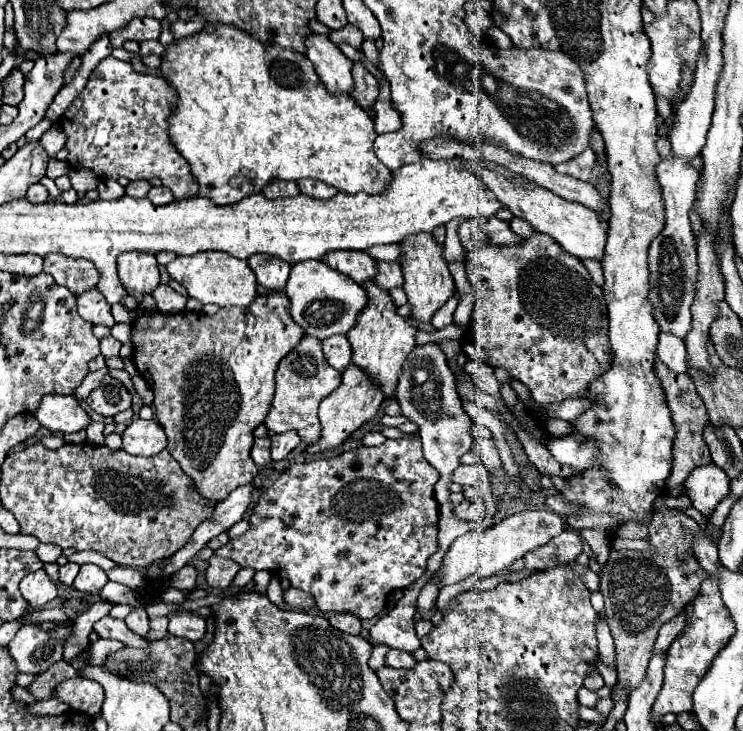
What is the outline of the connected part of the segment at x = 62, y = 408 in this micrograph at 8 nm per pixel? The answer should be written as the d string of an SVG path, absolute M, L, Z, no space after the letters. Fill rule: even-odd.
M43 395L33 415L41 427L53 433L77 433L91 421L85 409L73 397L65 395Z

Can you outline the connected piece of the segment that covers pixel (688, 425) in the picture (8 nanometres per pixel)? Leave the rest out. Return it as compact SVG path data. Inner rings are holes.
M655 359L655 373L657 373L659 381L663 383L667 405L669 405L669 411L671 411L671 419L673 419L675 431L677 431L672 449L672 470L669 479L666 481L666 495L676 498L685 494L683 481L695 469L695 465L711 463L709 447L707 447L707 443L703 439L703 429L709 423L709 419L707 419L707 411L703 407L703 401L699 399L699 395L695 391L695 385L691 383L691 377L687 373L683 373L683 375L671 373L659 359Z

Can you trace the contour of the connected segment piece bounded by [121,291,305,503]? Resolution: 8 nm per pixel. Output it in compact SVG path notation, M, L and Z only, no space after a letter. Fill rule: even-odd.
M283 291L259 295L249 307L221 307L215 315L193 311L141 311L139 301L133 295L125 295L121 305L131 313L133 319L133 363L155 395L155 417L167 435L167 451L193 479L195 491L199 491L199 495L209 503L219 503L235 487L251 483L251 479L257 475L257 465L249 455L253 429L263 423L267 409L271 407L275 391L273 377L279 361L291 351L291 347L299 343L305 331L291 319L289 299Z

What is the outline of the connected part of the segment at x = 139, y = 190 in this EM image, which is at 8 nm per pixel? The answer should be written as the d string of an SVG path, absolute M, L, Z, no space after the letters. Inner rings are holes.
M131 181L125 187L125 195L129 195L129 197L145 197L149 189L151 189L151 185L147 181Z

